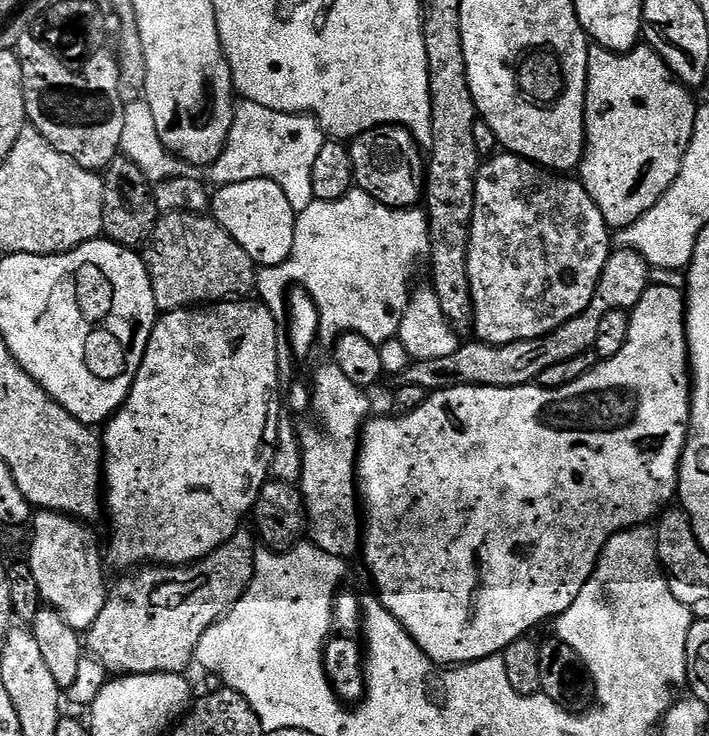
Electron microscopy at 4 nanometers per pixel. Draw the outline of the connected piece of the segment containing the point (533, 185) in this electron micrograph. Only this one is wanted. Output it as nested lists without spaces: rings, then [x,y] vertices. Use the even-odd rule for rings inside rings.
[[[499,155],[493,160],[485,159],[476,173],[474,214],[468,239],[472,327],[475,339],[482,344],[535,342],[590,306],[608,254],[613,251],[614,236],[602,218],[602,210],[594,206],[594,198],[586,194],[579,179],[541,168],[521,156]]]

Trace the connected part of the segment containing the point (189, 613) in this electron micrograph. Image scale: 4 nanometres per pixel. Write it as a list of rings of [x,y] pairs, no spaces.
[[[251,531],[236,532],[218,550],[193,564],[154,564],[140,566],[129,571],[115,585],[111,585],[106,606],[98,614],[98,622],[90,626],[86,633],[86,648],[92,656],[116,676],[137,676],[151,672],[183,673],[184,667],[196,658],[196,647],[202,642],[202,634],[210,630],[231,608],[240,601],[242,594],[250,586],[256,569],[258,540]]]

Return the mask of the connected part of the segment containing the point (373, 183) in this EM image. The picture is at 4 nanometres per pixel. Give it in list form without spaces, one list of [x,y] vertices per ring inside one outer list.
[[[397,124],[371,128],[351,141],[355,187],[387,208],[414,208],[421,203],[426,183],[426,156],[414,137]]]

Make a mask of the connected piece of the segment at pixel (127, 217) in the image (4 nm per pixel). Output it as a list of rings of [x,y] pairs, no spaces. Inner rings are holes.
[[[122,154],[115,156],[112,163],[103,169],[102,179],[104,181],[102,190],[103,235],[113,240],[115,244],[121,244],[133,250],[147,245],[158,219],[156,204],[152,201],[153,185],[148,183],[142,170],[138,170],[138,166],[134,166],[134,162],[130,162],[130,158]]]

